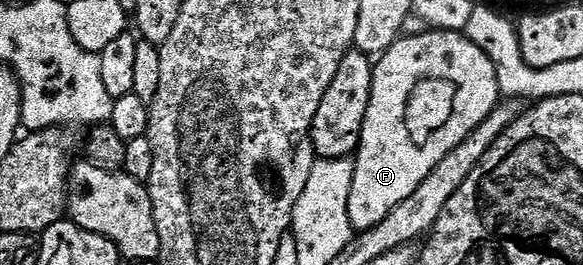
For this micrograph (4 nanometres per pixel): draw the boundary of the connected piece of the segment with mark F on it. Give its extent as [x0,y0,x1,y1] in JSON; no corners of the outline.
[348,29,501,232]

